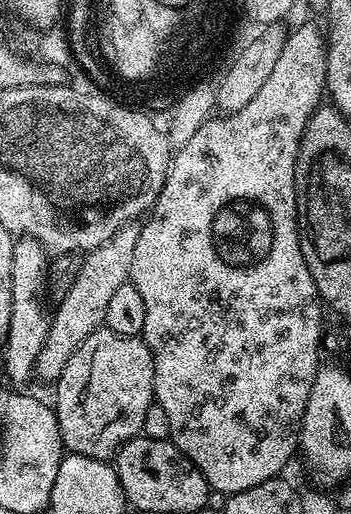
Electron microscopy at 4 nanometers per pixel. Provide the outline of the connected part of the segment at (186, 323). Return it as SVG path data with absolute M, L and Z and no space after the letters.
M300 26L296 31L293 29L282 48L282 56L278 56L278 64L274 64L274 72L270 72L270 80L266 80L266 84L258 88L254 100L250 100L244 108L209 118L198 128L198 132L194 132L194 136L190 136L190 140L186 140L186 144L182 144L171 155L168 179L164 182L156 205L150 211L150 217L147 219L149 222L140 226L138 244L134 244L134 264L130 281L134 288L138 288L142 304L146 304L146 324L142 337L149 352L152 353L154 364L152 392L155 405L161 406L170 420L168 438L172 445L178 447L195 464L198 472L202 472L204 481L215 493L217 490L220 496L246 492L246 488L254 488L254 484L262 484L283 471L280 469L291 460L292 449L294 451L297 449L300 423L304 420L304 409L308 403L310 388L315 386L316 371L322 366L320 362L322 303L318 288L314 284L314 276L310 276L310 268L306 268L306 260L300 247L296 227L294 172L302 132L309 116L316 111L325 97L327 80L328 51L321 27L320 30L316 26Z

